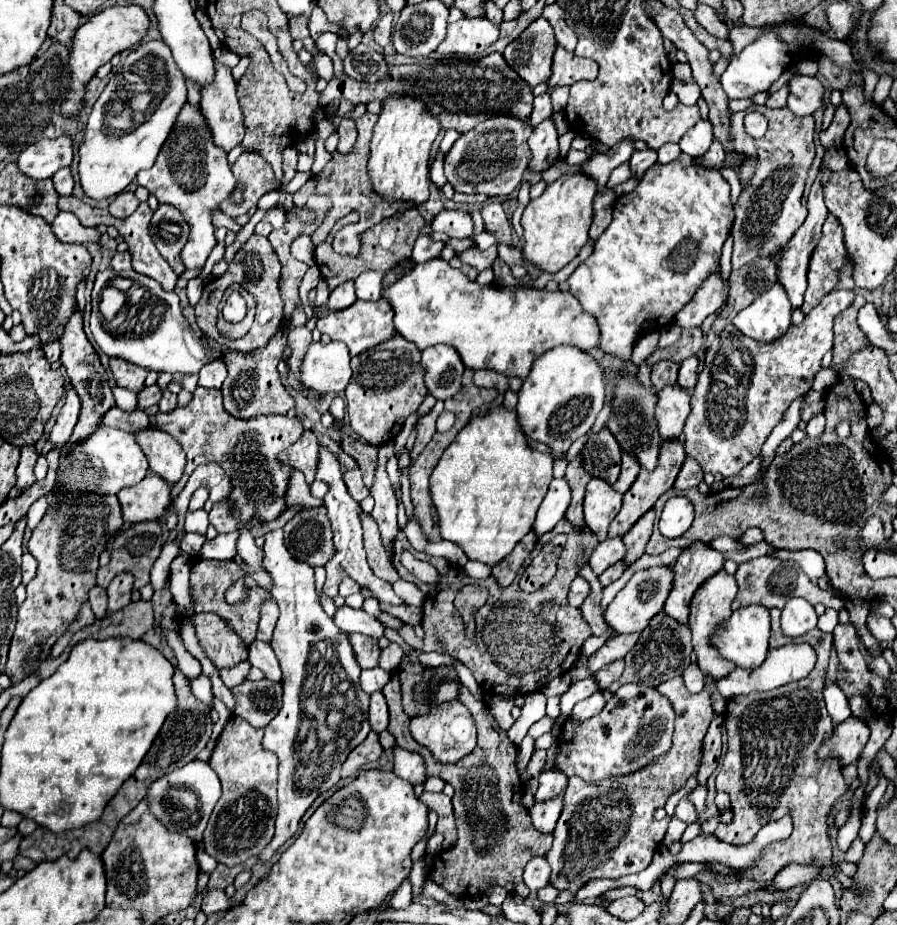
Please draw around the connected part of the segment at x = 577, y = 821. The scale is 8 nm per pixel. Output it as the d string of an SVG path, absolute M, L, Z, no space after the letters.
M681 676L659 684L657 690L669 698L675 710L675 732L673 732L673 744L669 752L649 762L647 768L629 772L629 776L611 776L605 780L599 780L597 784L587 784L585 780L579 780L579 776L569 778L567 792L563 798L563 812L557 822L557 828L553 830L553 836L555 836L553 848L549 850L549 856L545 856L553 870L549 884L555 886L557 890L577 890L591 878L621 878L627 874L641 872L651 864L653 854L657 852L661 840L665 838L669 820L657 822L653 820L653 814L657 808L663 808L669 794L679 790L685 784L685 780L697 770L697 762L699 762L697 752L701 748L701 740L715 712L711 708L711 694L707 690L699 694L689 694Z

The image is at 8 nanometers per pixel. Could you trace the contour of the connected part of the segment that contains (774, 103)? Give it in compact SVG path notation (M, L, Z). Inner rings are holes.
M786 84L769 96L765 105L769 106L769 108L785 107L788 94L789 94L789 88L788 85Z

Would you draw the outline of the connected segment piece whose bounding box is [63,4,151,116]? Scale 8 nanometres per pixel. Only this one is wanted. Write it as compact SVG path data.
M113 4L105 10L91 16L75 34L73 40L73 52L69 58L69 70L73 74L73 88L67 96L67 104L63 104L63 116L77 116L81 112L81 102L85 96L85 84L91 80L91 76L97 72L99 66L107 64L115 54L121 54L127 48L135 48L141 44L149 30L149 16L147 12L137 4Z

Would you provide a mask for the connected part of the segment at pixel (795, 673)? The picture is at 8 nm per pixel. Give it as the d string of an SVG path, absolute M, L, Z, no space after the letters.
M801 642L801 644L785 644L781 648L775 648L767 654L767 660L755 668L755 670L743 670L743 668L735 668L729 676L721 678L721 680L709 680L709 676L703 674L705 680L705 688L709 688L709 692L719 692L725 698L733 698L733 696L745 696L751 692L763 692L763 690L773 690L779 688L783 684L795 682L795 680L803 680L805 676L809 676L815 668L817 662L817 654L813 650L813 646Z

